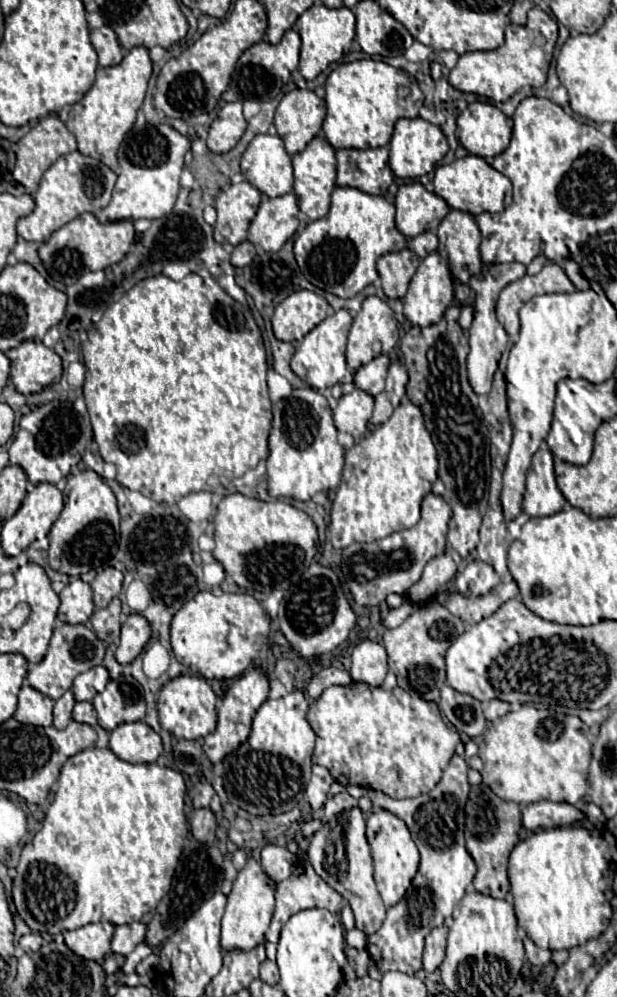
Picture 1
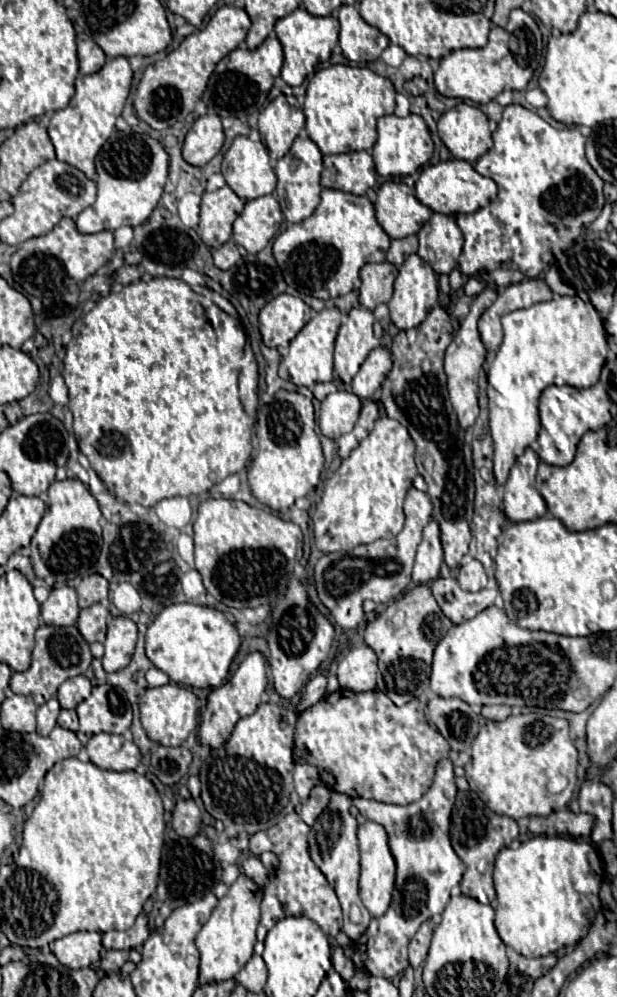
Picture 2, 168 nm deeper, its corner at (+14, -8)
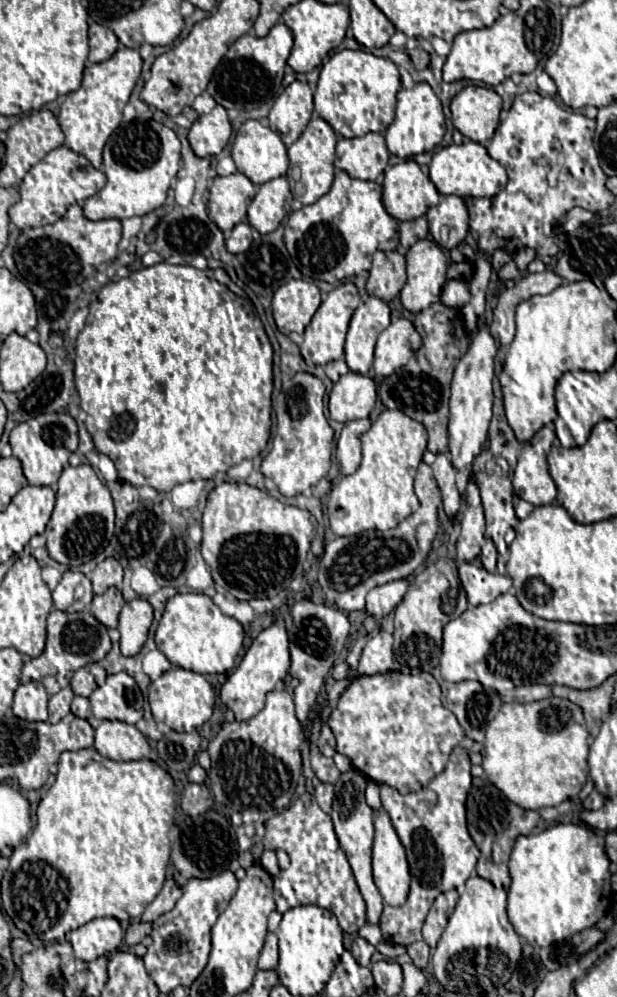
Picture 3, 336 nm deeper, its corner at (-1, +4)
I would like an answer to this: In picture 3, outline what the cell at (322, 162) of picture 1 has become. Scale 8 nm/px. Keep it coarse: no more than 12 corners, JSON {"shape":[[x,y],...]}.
{"shape":[[314,116],[288,146],[296,200],[314,204],[334,180],[336,134]]}

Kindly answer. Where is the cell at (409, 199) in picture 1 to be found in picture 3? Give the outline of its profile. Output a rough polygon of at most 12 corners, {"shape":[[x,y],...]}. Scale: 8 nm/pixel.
{"shape":[[414,160],[388,166],[382,204],[396,220],[414,220],[440,202]]}

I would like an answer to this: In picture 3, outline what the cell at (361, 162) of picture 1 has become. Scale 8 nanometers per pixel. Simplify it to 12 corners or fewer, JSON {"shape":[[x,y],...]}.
{"shape":[[382,134],[342,138],[334,166],[378,180],[390,160]]}

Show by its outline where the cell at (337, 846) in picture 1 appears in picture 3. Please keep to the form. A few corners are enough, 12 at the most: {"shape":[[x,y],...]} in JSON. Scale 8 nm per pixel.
{"shape":[[348,770],[334,784],[332,820],[378,924],[382,896],[372,880],[374,810],[366,778]]}

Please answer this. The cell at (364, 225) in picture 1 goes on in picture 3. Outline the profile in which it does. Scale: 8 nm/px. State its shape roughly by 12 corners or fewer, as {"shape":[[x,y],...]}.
{"shape":[[338,170],[288,216],[304,276],[336,284],[396,250],[380,184]]}

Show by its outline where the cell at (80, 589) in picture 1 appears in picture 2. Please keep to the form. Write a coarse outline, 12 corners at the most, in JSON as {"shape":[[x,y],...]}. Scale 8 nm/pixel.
{"shape":[[53,588],[41,604],[47,626],[73,626],[79,616],[77,592]]}

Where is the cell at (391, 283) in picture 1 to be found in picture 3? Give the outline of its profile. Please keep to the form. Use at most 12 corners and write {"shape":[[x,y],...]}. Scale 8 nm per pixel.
{"shape":[[378,250],[366,292],[384,302],[406,282],[400,252]]}

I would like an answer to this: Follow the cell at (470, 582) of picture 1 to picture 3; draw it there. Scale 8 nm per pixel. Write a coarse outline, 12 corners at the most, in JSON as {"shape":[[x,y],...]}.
{"shape":[[492,540],[482,546],[482,566],[496,570],[496,546]]}

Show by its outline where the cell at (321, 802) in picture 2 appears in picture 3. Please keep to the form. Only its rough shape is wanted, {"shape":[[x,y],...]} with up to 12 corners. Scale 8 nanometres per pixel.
{"shape":[[318,784],[314,788],[316,802],[330,814],[332,784]]}

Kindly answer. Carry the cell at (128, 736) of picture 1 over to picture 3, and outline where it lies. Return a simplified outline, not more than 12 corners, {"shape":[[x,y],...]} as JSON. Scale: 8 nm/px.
{"shape":[[102,720],[94,748],[110,760],[140,760],[144,734],[120,720]]}

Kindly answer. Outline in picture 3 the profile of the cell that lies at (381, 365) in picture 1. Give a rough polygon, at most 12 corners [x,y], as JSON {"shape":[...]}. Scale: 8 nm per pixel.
{"shape":[[406,318],[392,322],[376,342],[374,370],[390,376],[420,346]]}

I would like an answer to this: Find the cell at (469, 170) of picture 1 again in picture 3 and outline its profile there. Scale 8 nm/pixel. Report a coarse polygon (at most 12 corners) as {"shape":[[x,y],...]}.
{"shape":[[482,144],[432,156],[440,194],[492,198],[508,176]]}

